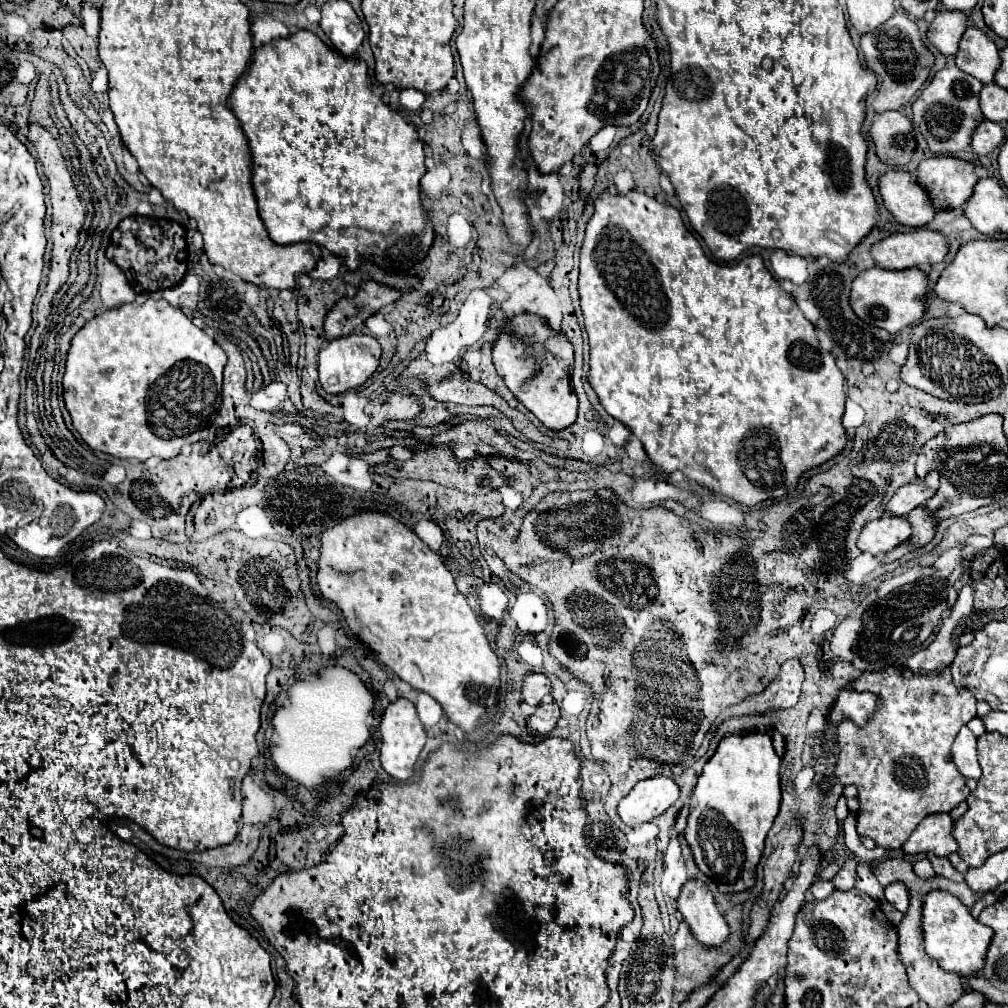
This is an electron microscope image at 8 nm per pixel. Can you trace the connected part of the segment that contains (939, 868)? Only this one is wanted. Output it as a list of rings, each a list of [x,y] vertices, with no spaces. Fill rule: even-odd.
[[[928,853],[926,857],[928,857],[928,861],[932,863],[936,875],[942,875],[942,877],[946,877],[946,879],[950,879],[950,881],[962,881],[964,875],[958,873],[958,871],[952,867],[952,863],[948,861],[948,857],[938,857],[938,855],[934,855],[934,853]]]

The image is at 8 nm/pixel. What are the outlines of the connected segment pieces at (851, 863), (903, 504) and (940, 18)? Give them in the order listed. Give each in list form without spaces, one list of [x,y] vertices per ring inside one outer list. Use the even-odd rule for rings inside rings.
[[[848,859],[844,867],[832,877],[830,883],[834,885],[834,891],[848,891],[854,887],[854,879],[856,879],[856,861]]]
[[[930,473],[922,481],[912,481],[902,485],[896,495],[888,501],[886,509],[892,515],[908,515],[912,509],[924,505],[938,491],[938,473]]]
[[[936,11],[936,17],[928,25],[928,41],[944,55],[956,55],[958,43],[968,27],[968,15],[962,11]]]

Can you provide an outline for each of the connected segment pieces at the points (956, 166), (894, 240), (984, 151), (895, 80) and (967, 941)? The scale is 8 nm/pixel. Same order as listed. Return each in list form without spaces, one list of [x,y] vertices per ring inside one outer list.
[[[956,157],[924,159],[916,171],[922,187],[926,187],[936,211],[966,205],[978,181],[974,163]]]
[[[908,229],[906,233],[896,233],[872,247],[872,257],[874,261],[884,267],[884,269],[908,269],[908,267],[924,267],[924,265],[934,265],[944,261],[948,255],[948,239],[940,231],[930,231],[930,229]]]
[[[982,121],[982,125],[978,125],[978,129],[974,131],[972,137],[972,149],[978,155],[988,155],[992,153],[1004,139],[1004,131],[998,123],[990,123],[990,121]]]
[[[896,13],[882,27],[862,35],[860,47],[868,69],[874,71],[880,81],[878,95],[874,99],[876,113],[904,107],[912,99],[912,95],[928,81],[930,69],[934,67],[934,55],[922,43],[916,21],[912,21],[906,13]]]
[[[930,891],[924,899],[924,909],[922,909],[922,927],[924,927],[924,943],[926,943],[926,953],[938,961],[938,965],[944,971],[962,975],[962,977],[972,977],[982,971],[984,961],[986,961],[986,951],[990,947],[994,931],[980,921],[976,921],[968,907],[962,905],[954,895],[946,891]]]

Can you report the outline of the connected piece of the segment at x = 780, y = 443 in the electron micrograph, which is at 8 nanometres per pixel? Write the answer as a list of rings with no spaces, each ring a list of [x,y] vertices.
[[[604,191],[604,193],[596,199],[594,207],[596,207],[596,211],[594,211],[594,215],[590,217],[590,221],[588,221],[588,225],[586,225],[584,243],[582,243],[582,249],[580,249],[580,279],[578,279],[580,305],[582,305],[582,313],[584,313],[584,327],[586,327],[588,343],[590,343],[590,377],[588,377],[588,381],[590,381],[590,385],[592,385],[592,389],[596,391],[596,395],[598,395],[602,407],[604,407],[614,419],[622,421],[622,423],[632,431],[634,437],[640,439],[640,443],[644,445],[644,451],[648,453],[648,457],[652,459],[654,465],[658,465],[664,473],[682,471],[690,481],[696,481],[698,485],[708,487],[712,493],[722,495],[722,497],[730,497],[730,499],[734,499],[734,501],[738,501],[738,503],[742,503],[742,505],[754,507],[754,505],[758,505],[758,503],[762,503],[762,501],[766,501],[766,499],[778,499],[778,497],[782,497],[782,495],[794,491],[796,485],[798,485],[798,481],[800,481],[800,477],[802,477],[808,469],[818,467],[818,465],[830,461],[832,457],[836,457],[840,451],[844,451],[846,441],[848,441],[846,429],[842,427],[842,413],[844,413],[844,401],[846,401],[844,375],[842,375],[840,369],[836,367],[836,361],[834,361],[834,357],[830,355],[830,351],[826,351],[826,349],[820,347],[814,325],[802,315],[802,311],[798,309],[798,305],[794,303],[794,299],[780,287],[780,283],[778,283],[778,281],[772,277],[772,273],[764,267],[760,255],[742,257],[738,263],[732,263],[732,265],[718,265],[718,263],[710,261],[710,259],[704,255],[704,251],[702,251],[702,247],[700,247],[700,243],[698,243],[698,239],[696,239],[696,237],[686,229],[686,225],[682,223],[682,217],[680,217],[678,209],[674,209],[674,207],[670,207],[670,205],[662,205],[662,203],[658,203],[654,197],[648,197],[648,195],[642,193],[642,191],[630,191],[628,195],[618,195],[618,193],[616,193],[616,195],[610,195],[608,191]]]

